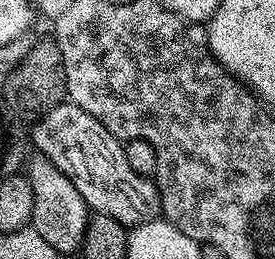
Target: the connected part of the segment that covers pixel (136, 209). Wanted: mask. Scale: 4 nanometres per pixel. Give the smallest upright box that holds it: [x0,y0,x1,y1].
[32,100,161,228]

